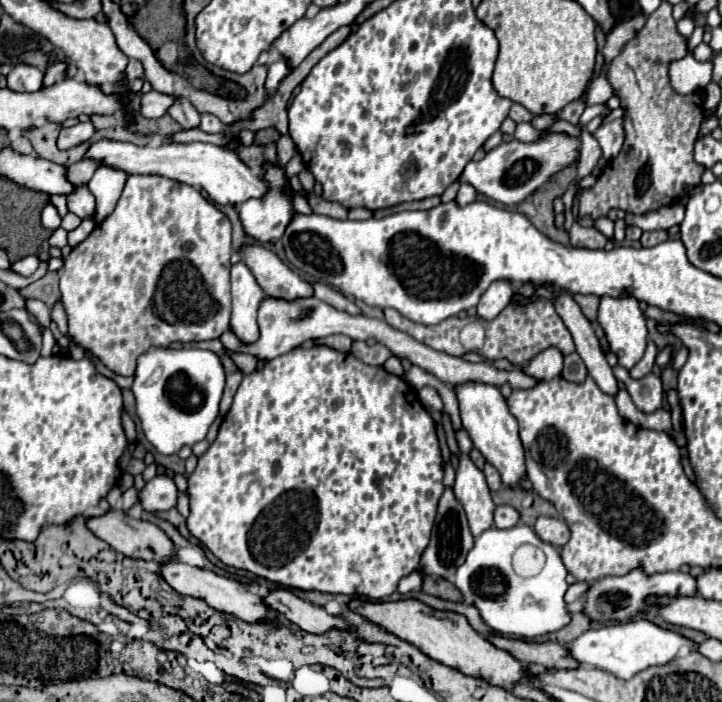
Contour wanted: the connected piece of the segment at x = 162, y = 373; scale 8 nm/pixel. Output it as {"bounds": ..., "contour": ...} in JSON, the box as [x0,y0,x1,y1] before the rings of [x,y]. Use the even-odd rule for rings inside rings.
{"bounds":[132,347,224,455],"contour":[[[150,347],[148,353],[138,357],[132,385],[136,395],[136,413],[142,421],[146,439],[162,455],[178,453],[184,445],[202,441],[218,415],[222,389],[224,369],[216,353],[196,347]]]}

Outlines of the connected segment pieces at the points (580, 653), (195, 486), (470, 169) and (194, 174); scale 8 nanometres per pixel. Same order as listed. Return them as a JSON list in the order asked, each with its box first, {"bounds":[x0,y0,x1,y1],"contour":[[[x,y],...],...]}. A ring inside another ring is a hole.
[{"bounds":[566,619,700,679],"contour":[[[636,619],[628,623],[616,623],[616,625],[604,625],[600,629],[590,629],[576,641],[570,641],[566,647],[570,649],[572,657],[578,659],[582,665],[592,665],[596,669],[604,669],[608,673],[614,673],[620,679],[630,679],[636,673],[640,673],[646,667],[666,665],[670,663],[682,647],[690,647],[692,651],[698,651],[700,643],[674,633],[666,631],[648,619]]]},{"bounds":[186,347,442,601],"contour":[[[294,347],[290,353],[268,361],[262,369],[242,379],[234,395],[234,403],[220,425],[216,441],[202,457],[198,457],[194,473],[188,475],[190,515],[186,523],[188,531],[200,539],[224,565],[246,569],[290,589],[344,593],[376,601],[392,595],[398,587],[398,581],[418,569],[420,555],[430,541],[436,507],[442,493],[442,455],[438,447],[436,425],[422,407],[418,393],[402,377],[388,373],[384,367],[366,365],[352,353],[340,353],[332,347]]]},{"bounds":[460,133,582,205],"contour":[[[544,133],[540,139],[532,143],[522,143],[522,141],[512,139],[510,143],[502,143],[500,147],[486,153],[482,161],[470,161],[460,175],[460,181],[474,185],[478,193],[498,203],[516,205],[528,199],[530,195],[534,195],[556,173],[578,163],[580,147],[582,147],[580,139],[568,133]]]},{"bounds":[84,139,266,205],"contour":[[[100,139],[88,147],[84,159],[96,161],[102,167],[120,169],[128,175],[152,173],[170,177],[180,183],[188,183],[192,187],[200,187],[210,195],[212,201],[220,205],[238,205],[244,201],[244,197],[262,197],[262,193],[266,193],[266,183],[256,177],[234,151],[210,143],[162,143],[156,147],[136,147],[132,143]]]}]

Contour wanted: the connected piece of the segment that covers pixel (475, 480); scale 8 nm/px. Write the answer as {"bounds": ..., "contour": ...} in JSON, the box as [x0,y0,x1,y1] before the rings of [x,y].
{"bounds":[452,429,496,537],"contour":[[[466,429],[456,431],[456,443],[458,443],[460,455],[458,455],[456,483],[452,489],[454,489],[454,495],[460,499],[460,503],[464,505],[472,535],[478,537],[482,531],[494,525],[496,505],[490,497],[490,489],[486,485],[484,473],[470,459],[470,451],[474,449],[474,445]]]}

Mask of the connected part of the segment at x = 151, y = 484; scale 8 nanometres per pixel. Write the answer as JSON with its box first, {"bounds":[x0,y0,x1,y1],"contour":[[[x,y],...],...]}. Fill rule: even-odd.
{"bounds":[138,473,178,513],"contour":[[[160,473],[144,485],[144,489],[138,495],[138,501],[144,511],[156,513],[156,511],[172,509],[176,505],[176,497],[178,497],[178,489],[174,481],[168,475]]]}

